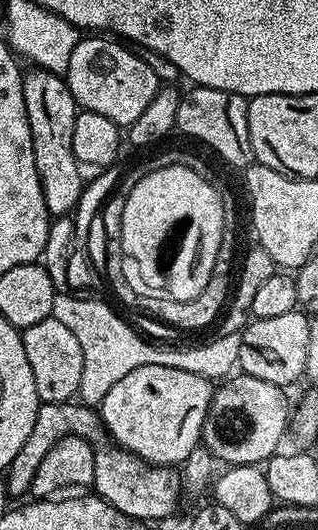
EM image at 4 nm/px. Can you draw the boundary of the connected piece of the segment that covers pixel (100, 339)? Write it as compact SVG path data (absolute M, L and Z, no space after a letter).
M59 293L53 302L52 318L62 321L82 346L83 374L77 395L84 406L100 406L112 386L141 365L165 365L167 368L184 369L212 381L230 376L237 367L239 346L242 345L240 335L217 335L209 343L189 349L158 348L129 327L105 302L81 296L85 295Z

